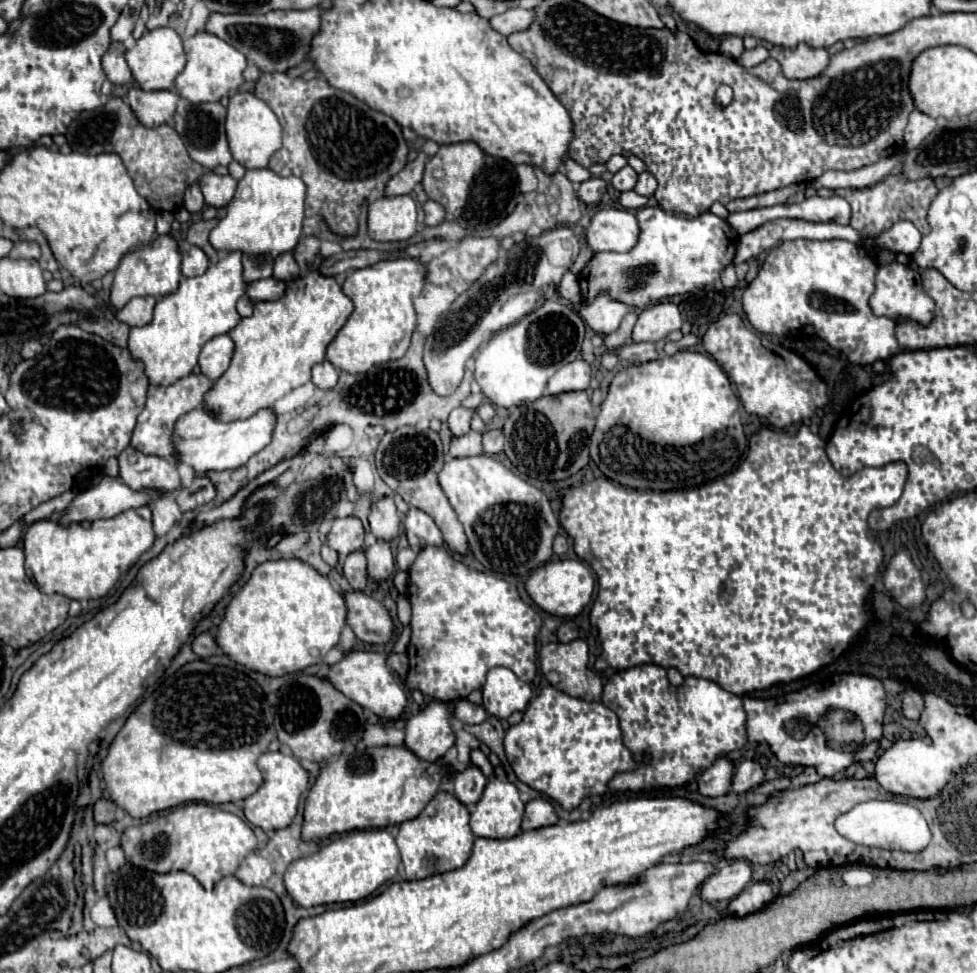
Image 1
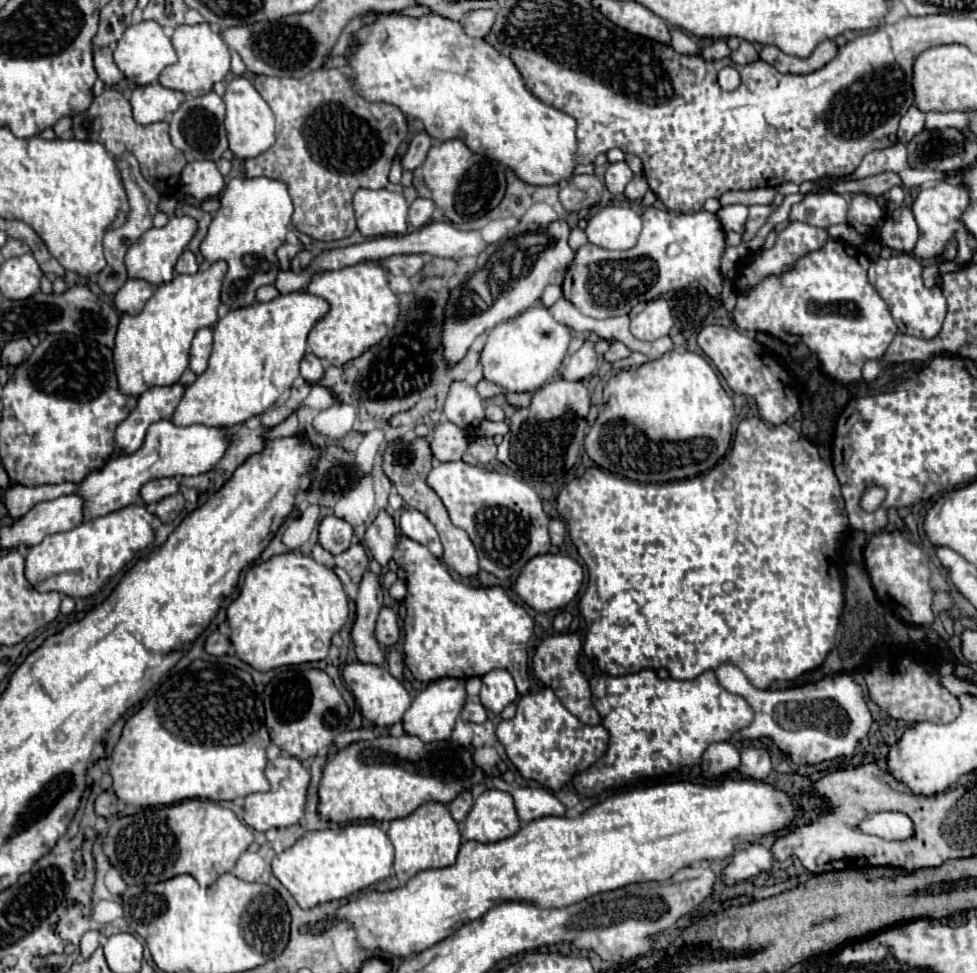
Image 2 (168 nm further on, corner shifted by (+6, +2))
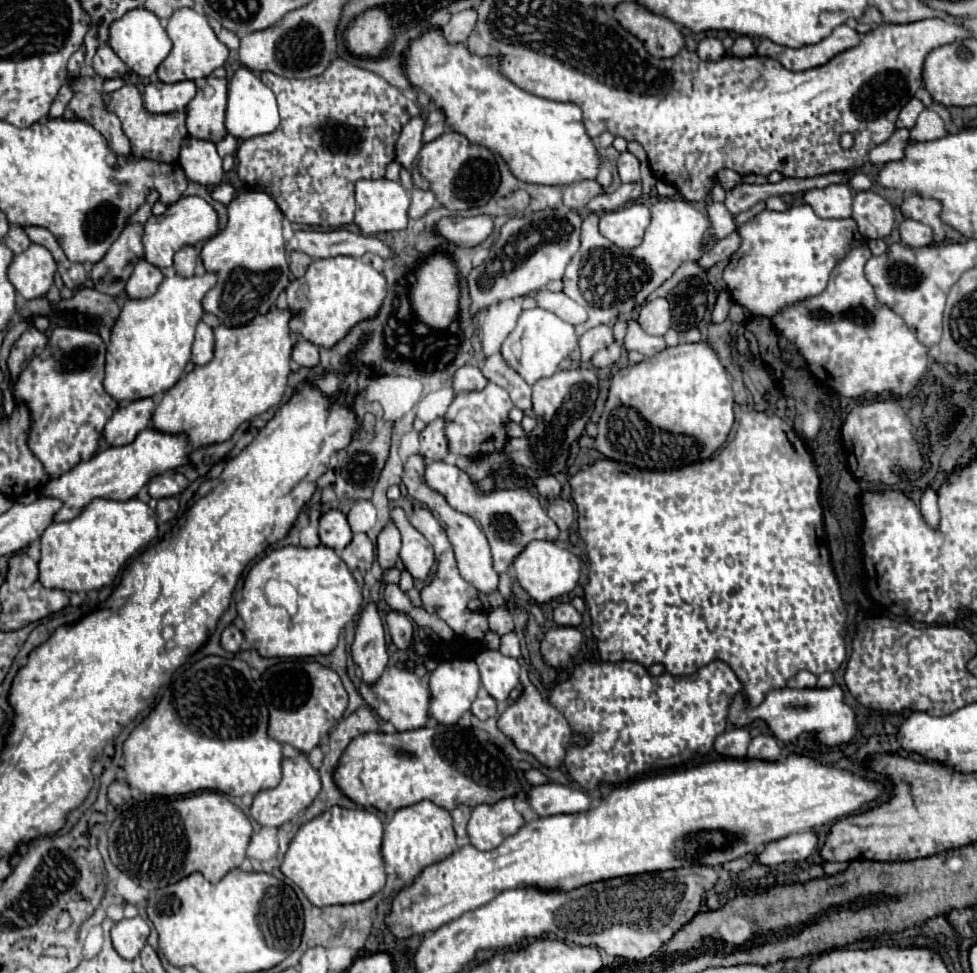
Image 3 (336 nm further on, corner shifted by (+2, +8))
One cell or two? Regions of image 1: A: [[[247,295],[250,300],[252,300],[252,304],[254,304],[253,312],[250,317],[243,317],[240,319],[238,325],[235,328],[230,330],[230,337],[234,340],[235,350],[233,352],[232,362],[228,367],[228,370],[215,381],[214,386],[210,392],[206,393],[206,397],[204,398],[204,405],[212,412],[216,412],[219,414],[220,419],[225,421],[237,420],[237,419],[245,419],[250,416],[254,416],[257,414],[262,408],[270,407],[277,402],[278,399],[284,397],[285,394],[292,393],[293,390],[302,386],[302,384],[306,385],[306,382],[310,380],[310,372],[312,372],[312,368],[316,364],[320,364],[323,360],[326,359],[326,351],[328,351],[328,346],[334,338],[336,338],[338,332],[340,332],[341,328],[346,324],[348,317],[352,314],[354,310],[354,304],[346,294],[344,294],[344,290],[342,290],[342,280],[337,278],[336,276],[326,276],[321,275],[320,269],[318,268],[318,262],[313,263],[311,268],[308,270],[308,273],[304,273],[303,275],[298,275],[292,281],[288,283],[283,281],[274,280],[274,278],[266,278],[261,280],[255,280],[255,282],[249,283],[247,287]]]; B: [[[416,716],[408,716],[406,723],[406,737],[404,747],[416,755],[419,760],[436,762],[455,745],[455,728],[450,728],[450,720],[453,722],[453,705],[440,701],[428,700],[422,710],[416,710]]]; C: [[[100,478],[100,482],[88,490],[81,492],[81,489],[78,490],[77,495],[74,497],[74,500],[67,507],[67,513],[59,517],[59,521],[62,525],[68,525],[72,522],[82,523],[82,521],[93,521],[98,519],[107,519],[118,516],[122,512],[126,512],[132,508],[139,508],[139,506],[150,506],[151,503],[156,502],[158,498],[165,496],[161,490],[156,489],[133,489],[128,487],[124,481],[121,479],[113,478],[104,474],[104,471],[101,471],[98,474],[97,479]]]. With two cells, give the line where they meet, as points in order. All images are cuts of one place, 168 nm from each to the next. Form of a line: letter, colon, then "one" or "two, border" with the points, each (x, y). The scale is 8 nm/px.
A: two, border (287, 283), (281, 296), (275, 300), (264, 300), (254, 305)
B: one
C: one

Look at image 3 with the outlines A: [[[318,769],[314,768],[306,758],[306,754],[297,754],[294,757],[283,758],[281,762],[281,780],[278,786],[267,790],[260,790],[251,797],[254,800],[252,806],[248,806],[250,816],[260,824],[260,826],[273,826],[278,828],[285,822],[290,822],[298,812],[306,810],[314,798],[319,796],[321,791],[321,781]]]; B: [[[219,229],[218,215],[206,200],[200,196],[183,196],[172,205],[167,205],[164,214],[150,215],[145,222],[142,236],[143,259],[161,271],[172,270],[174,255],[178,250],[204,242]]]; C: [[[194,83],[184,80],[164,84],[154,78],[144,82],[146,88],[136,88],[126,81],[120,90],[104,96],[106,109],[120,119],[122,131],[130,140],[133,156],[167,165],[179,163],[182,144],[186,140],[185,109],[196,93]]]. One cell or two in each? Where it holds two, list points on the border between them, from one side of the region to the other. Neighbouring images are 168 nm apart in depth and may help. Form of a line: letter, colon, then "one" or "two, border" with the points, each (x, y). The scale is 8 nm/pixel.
A: one
B: one
C: two, border (142, 88), (140, 91), (142, 106), (148, 113), (184, 111)

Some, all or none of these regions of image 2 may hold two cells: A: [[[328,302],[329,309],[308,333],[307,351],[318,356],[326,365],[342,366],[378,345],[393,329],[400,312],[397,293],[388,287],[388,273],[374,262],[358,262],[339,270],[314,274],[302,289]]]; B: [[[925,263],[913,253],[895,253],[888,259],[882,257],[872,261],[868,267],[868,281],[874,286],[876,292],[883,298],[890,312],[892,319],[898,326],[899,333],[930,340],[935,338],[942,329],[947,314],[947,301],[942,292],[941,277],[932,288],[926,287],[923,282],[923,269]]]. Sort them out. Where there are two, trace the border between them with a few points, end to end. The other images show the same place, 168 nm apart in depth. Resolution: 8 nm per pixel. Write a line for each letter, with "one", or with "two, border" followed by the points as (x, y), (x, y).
A: one
B: one

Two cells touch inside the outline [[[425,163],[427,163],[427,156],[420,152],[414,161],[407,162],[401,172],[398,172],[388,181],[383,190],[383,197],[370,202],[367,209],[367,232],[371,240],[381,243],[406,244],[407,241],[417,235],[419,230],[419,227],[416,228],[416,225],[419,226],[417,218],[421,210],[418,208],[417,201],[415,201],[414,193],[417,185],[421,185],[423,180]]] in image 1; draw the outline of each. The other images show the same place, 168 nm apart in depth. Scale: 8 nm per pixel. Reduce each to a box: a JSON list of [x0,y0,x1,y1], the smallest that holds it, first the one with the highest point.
[[383,152,427,198],[367,195,421,244]]

